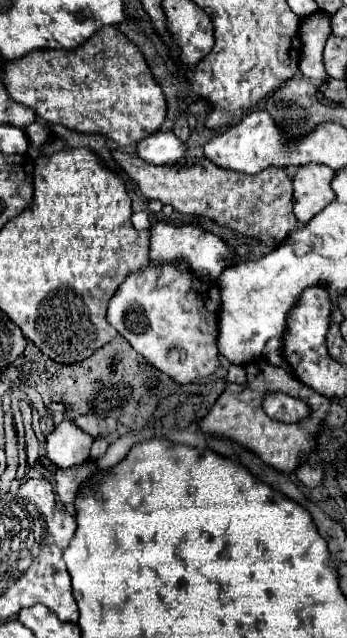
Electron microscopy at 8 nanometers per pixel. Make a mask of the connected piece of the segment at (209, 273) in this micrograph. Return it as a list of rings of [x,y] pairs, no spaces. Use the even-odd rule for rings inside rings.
[[[156,223],[152,227],[152,239],[150,239],[150,261],[160,263],[158,259],[166,259],[166,261],[174,261],[174,259],[184,259],[192,271],[196,271],[196,275],[202,275],[204,279],[218,279],[218,275],[234,265],[236,261],[230,255],[228,245],[218,239],[216,235],[196,229],[192,225],[188,227],[174,227],[168,223]]]

